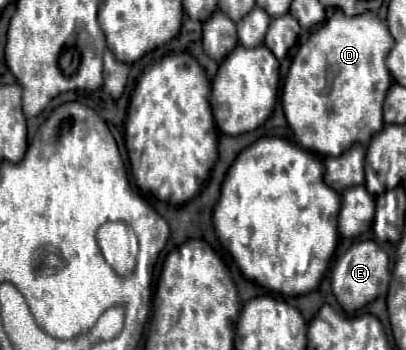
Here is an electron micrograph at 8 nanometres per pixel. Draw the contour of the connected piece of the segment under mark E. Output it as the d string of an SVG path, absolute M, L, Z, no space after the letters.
M363 240L353 244L333 266L331 270L331 288L339 304L345 312L355 312L375 298L383 296L389 286L389 258L387 254L373 242Z

